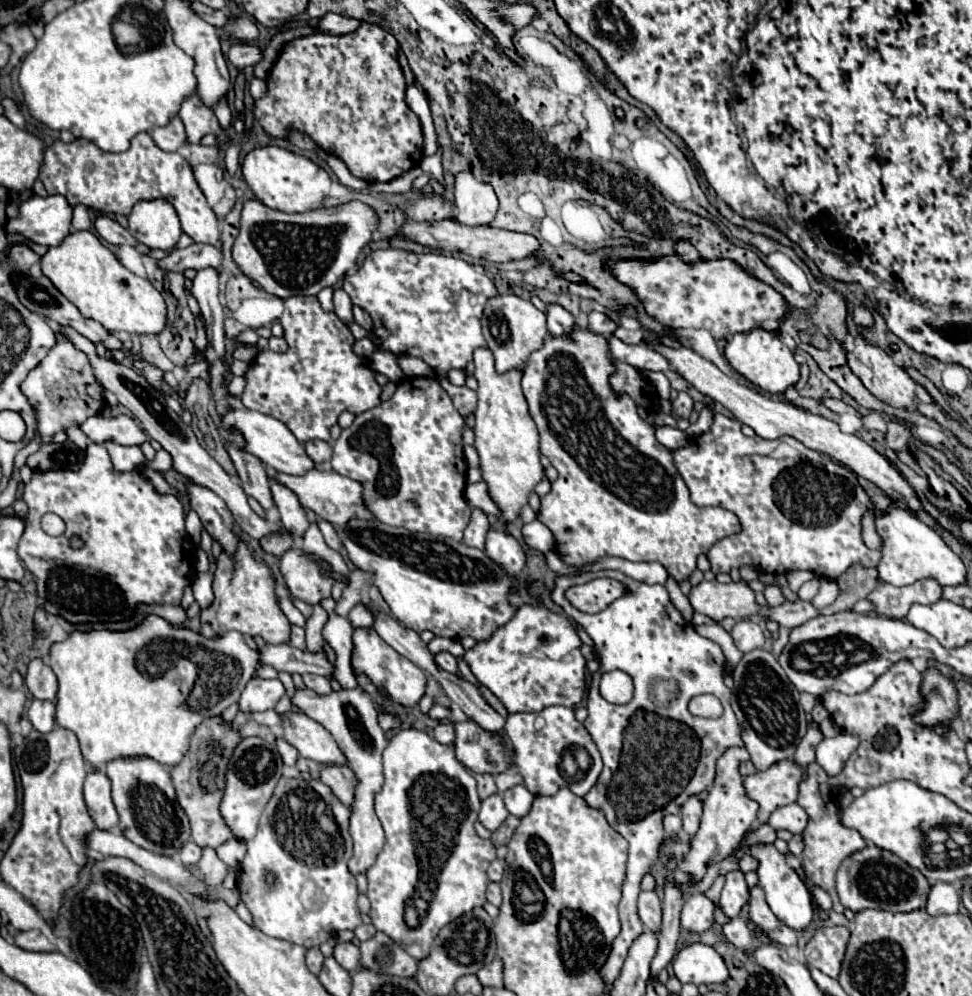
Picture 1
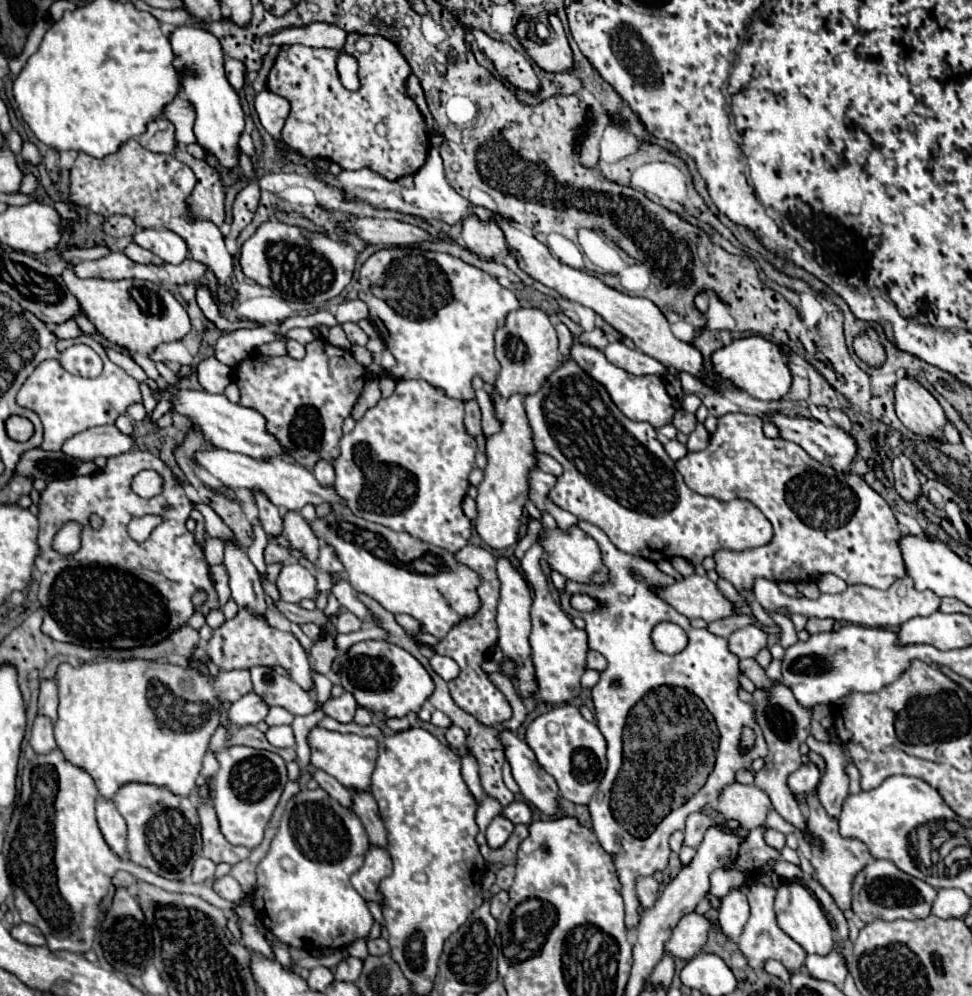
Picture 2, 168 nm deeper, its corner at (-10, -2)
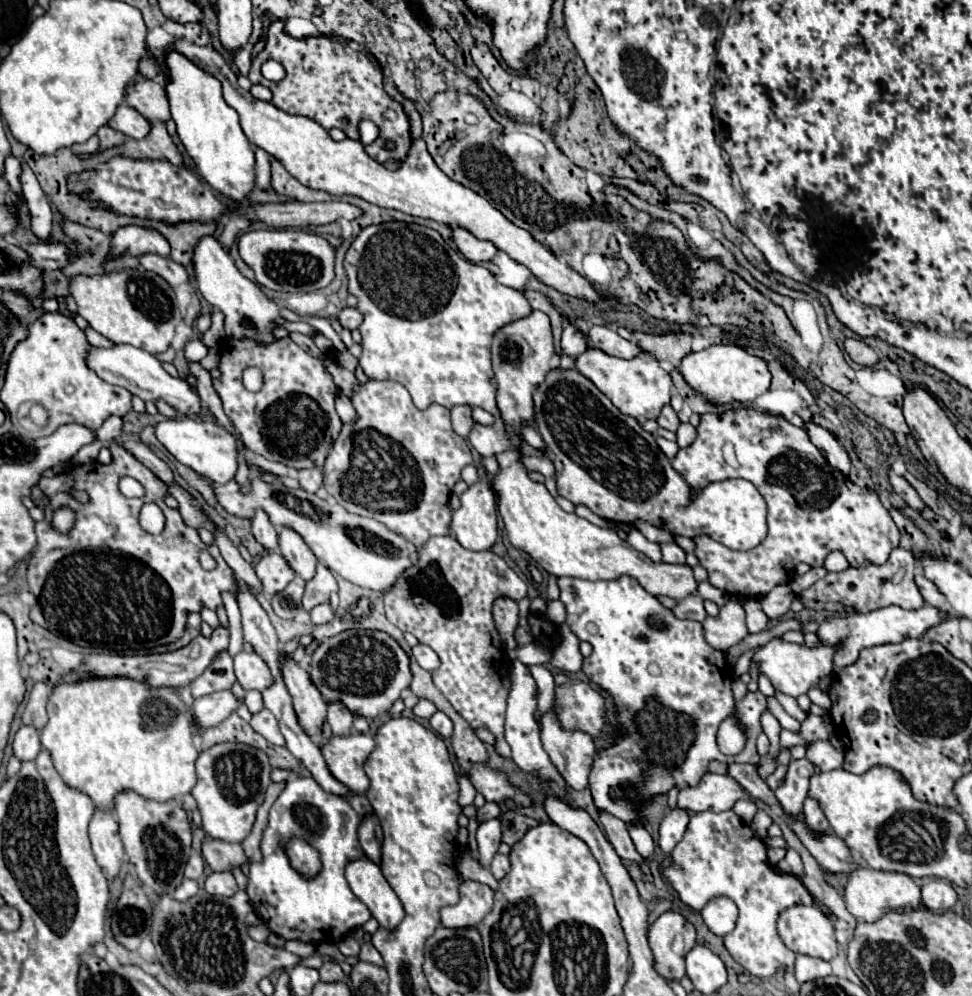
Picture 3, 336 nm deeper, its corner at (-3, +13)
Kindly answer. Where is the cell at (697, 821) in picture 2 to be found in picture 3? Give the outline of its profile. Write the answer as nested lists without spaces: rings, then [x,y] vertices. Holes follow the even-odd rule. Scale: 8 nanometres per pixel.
[[[672,809],[666,813],[666,817],[662,819],[662,825],[660,825],[660,849],[670,855],[672,849],[678,845],[680,837],[684,835],[684,829],[688,827],[688,821],[690,821],[690,815],[688,811],[684,809]]]

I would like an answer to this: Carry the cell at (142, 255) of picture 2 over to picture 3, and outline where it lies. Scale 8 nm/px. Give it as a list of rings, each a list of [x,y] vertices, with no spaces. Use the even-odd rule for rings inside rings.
[[[144,253],[144,255],[138,257],[138,261],[144,265],[144,269],[158,273],[170,285],[188,283],[188,271],[182,265],[174,263],[170,257],[160,257],[160,255],[154,255],[154,253]]]

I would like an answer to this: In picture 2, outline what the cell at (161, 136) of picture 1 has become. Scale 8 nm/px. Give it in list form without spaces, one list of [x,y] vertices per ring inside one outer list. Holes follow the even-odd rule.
[[[155,118],[147,124],[145,132],[137,136],[139,144],[151,152],[171,154],[175,148],[175,128],[171,128],[171,122],[165,118]]]

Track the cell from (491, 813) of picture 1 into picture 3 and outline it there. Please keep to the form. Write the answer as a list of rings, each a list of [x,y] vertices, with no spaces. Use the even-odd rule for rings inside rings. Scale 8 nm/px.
[[[488,819],[488,821],[482,821],[476,829],[476,841],[478,841],[478,851],[480,851],[480,865],[482,867],[490,867],[490,861],[492,857],[496,855],[498,851],[498,845],[500,845],[500,819]]]

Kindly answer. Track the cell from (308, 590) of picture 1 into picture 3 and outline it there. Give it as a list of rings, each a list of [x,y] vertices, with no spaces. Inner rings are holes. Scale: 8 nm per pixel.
[[[266,553],[258,563],[256,563],[256,575],[262,581],[262,591],[266,595],[276,595],[278,591],[286,589],[290,581],[296,579],[294,569],[290,563],[280,555],[280,553]]]

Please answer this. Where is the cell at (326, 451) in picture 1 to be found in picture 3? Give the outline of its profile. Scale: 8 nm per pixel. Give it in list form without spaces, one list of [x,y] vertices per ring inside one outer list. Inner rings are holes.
[[[320,467],[302,469],[302,471],[298,471],[298,481],[304,491],[316,493],[322,487],[322,469]]]

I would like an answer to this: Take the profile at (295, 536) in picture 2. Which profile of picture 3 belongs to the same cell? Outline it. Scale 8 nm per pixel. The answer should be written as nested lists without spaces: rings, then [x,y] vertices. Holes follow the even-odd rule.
[[[282,527],[278,531],[278,543],[280,543],[282,555],[288,559],[288,563],[296,571],[296,575],[302,577],[304,581],[308,581],[316,571],[316,555],[304,543],[302,535],[290,527]]]

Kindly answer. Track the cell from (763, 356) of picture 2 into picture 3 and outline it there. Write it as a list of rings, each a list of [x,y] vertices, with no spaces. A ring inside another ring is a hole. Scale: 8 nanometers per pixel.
[[[740,341],[716,343],[702,351],[688,353],[680,363],[680,373],[690,383],[690,387],[700,391],[712,403],[754,401],[758,395],[768,391],[770,379],[772,379],[768,363],[762,357],[746,351],[746,347]]]

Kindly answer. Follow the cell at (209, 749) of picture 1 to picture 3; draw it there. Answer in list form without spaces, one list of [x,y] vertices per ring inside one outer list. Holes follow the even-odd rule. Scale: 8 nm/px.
[[[206,837],[202,843],[202,857],[214,871],[230,871],[232,865],[242,865],[246,861],[240,843],[228,843],[210,837]]]

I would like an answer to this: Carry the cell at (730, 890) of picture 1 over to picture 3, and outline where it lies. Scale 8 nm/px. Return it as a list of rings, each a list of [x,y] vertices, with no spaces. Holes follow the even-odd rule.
[[[714,897],[706,903],[706,907],[700,913],[702,913],[702,919],[708,925],[708,929],[714,931],[716,935],[724,937],[736,925],[738,907],[730,897]]]

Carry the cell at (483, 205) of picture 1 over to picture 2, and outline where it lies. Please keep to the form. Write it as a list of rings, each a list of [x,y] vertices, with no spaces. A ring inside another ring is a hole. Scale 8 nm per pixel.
[[[475,216],[463,222],[461,240],[465,248],[479,260],[495,260],[495,258],[505,258],[509,254],[503,232],[497,228],[497,224],[481,222]]]

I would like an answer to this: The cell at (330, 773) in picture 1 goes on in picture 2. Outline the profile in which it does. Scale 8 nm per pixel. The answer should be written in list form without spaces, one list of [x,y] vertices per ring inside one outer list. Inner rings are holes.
[[[351,790],[351,794],[353,794],[353,812],[363,822],[363,826],[367,830],[367,836],[369,836],[369,842],[373,846],[385,848],[387,846],[387,830],[385,830],[385,824],[383,824],[381,816],[379,816],[375,798],[371,796],[371,792]]]

